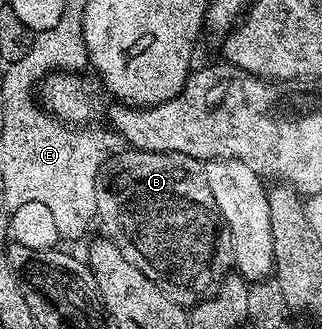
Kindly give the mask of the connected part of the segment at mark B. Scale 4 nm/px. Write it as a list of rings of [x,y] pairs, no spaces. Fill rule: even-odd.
[[[125,148],[122,154],[106,157],[97,174],[95,184],[97,218],[99,226],[123,252],[125,259],[147,280],[158,286],[172,302],[191,308],[196,302],[213,293],[219,279],[230,273],[233,266],[233,249],[229,229],[221,220],[215,204],[211,184],[207,184],[202,159],[183,156],[183,152],[155,152]]]

